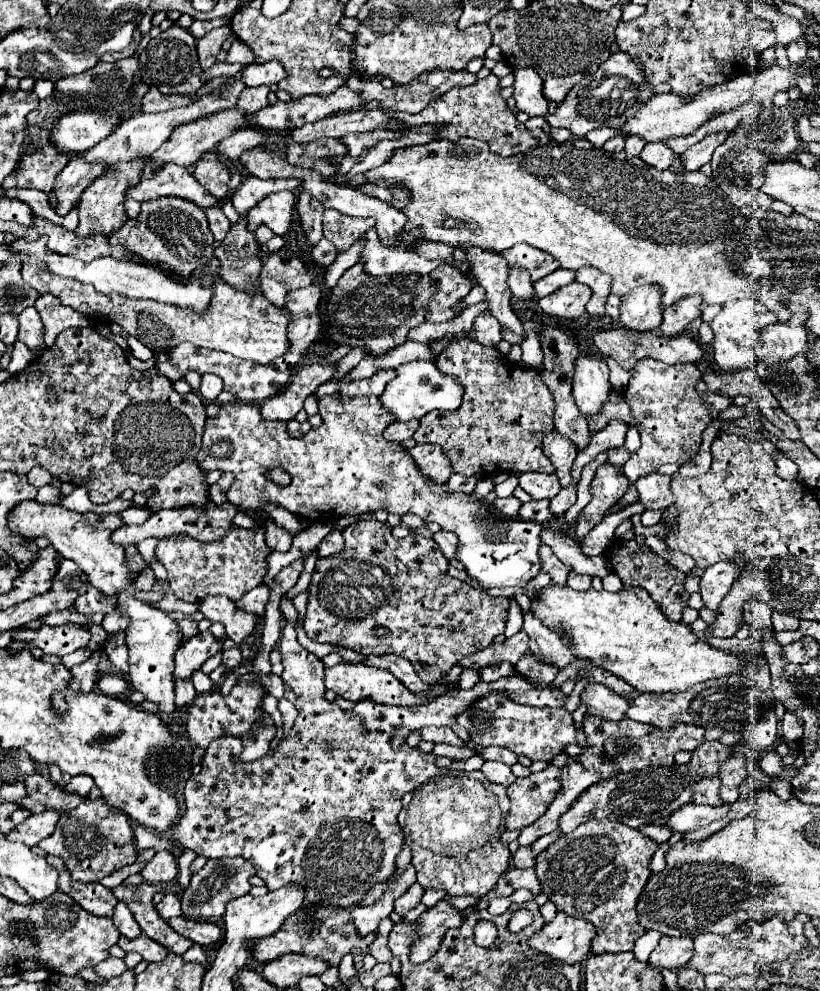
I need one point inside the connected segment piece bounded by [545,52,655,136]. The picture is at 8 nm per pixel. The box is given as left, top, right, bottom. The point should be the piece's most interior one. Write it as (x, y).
(607, 98)

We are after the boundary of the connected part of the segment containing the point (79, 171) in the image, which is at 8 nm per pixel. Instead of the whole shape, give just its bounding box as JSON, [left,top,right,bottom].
[53,158,105,216]

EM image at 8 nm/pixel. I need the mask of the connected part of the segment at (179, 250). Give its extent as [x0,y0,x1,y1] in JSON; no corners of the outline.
[109,196,213,276]

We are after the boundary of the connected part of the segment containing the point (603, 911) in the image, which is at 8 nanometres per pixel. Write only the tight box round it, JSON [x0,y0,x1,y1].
[535,818,659,954]

